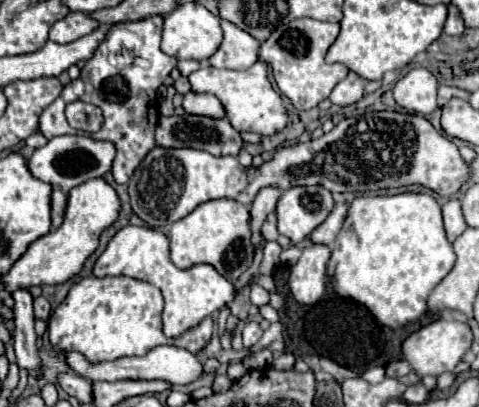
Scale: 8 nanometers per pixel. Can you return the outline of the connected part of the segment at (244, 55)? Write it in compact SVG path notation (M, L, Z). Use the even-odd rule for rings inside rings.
M222 20L224 40L216 54L208 60L214 68L230 68L230 70L246 70L254 62L258 62L260 42L252 38L248 32L240 30L232 22Z

